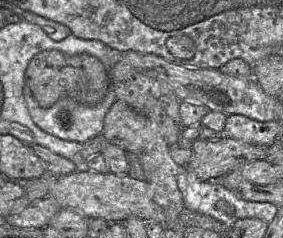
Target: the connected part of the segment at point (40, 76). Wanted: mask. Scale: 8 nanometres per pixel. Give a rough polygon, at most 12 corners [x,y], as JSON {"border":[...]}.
{"border":[[46,50],[25,84],[42,108],[96,105],[109,78],[92,55]]}

